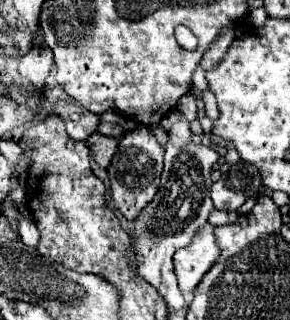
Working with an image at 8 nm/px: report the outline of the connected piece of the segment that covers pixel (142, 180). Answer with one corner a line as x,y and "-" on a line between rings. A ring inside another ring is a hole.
139,126
119,140
119,148
107,172
111,182
111,198
127,220
133,220
141,212
141,208
145,208
149,200
153,200
153,196
159,190
161,170
163,170
163,148
157,144
155,136
147,126

